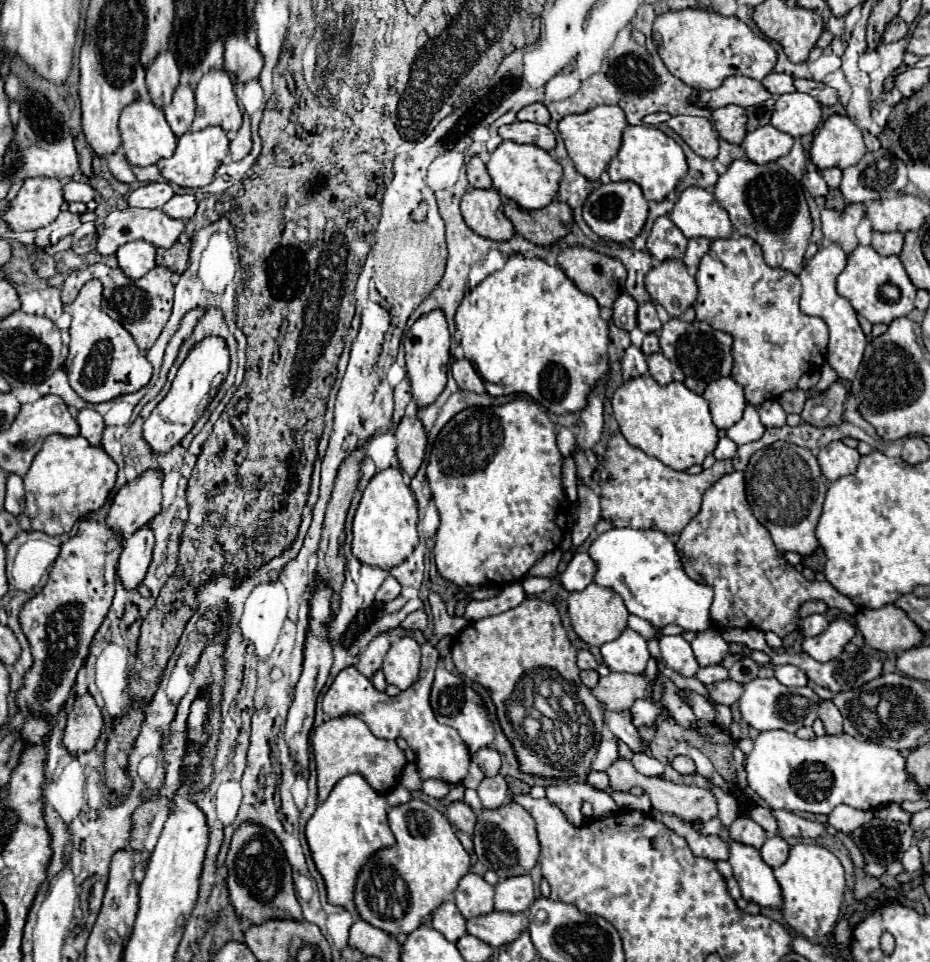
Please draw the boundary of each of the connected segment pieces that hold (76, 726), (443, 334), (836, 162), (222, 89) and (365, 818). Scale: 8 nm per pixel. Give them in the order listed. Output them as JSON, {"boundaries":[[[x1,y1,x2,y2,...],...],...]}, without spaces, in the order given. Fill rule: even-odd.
{"boundaries":[[[86,692,76,698,74,708,68,714,68,724,64,730,64,746,68,752,82,754,94,748,102,732,102,712,96,706,94,698]],[[430,310,422,314,406,332,404,350,406,350,406,364,408,364,414,402,416,406,428,406,438,398,438,394,446,386,446,372,448,372,448,360,450,360,450,332,446,326,444,312]],[[832,114,822,126,814,132,810,146,810,160,816,168,848,168,860,162,866,154,862,130,848,118]],[[210,70,194,88,196,94,196,118,190,130,202,130,206,126,220,126,226,134,236,134,242,124,242,112,236,104,236,94,230,76,224,70]],[[348,774,334,784,330,796,316,808,316,812,308,820,306,842,310,846,312,860,324,878,328,904,340,906,358,916,358,910,354,906,354,890,362,866,374,852,396,844,386,814,388,804,384,794,376,792,360,774]]]}

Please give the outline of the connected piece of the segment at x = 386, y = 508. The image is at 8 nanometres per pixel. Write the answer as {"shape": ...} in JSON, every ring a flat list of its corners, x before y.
{"shape":[[388,468,378,472,366,486,354,516,352,554,368,566,390,570,402,564,418,544,418,502,404,484,400,470]]}

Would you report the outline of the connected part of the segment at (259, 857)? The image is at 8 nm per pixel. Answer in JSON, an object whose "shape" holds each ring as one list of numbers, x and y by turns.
{"shape":[[242,824,232,836,232,844,226,856,228,868,228,894,230,904,234,906,236,914,248,918,252,924,262,924,266,920,302,920,300,904,294,896,292,884,292,870,278,844,278,838,258,824]]}

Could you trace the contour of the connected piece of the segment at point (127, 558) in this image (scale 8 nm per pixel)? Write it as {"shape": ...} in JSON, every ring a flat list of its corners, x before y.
{"shape":[[150,526,138,528,132,536,124,540,124,550,120,554,118,564,118,578,128,590,136,588,142,582,142,576,146,576,152,548,154,548,154,532,150,530]]}

